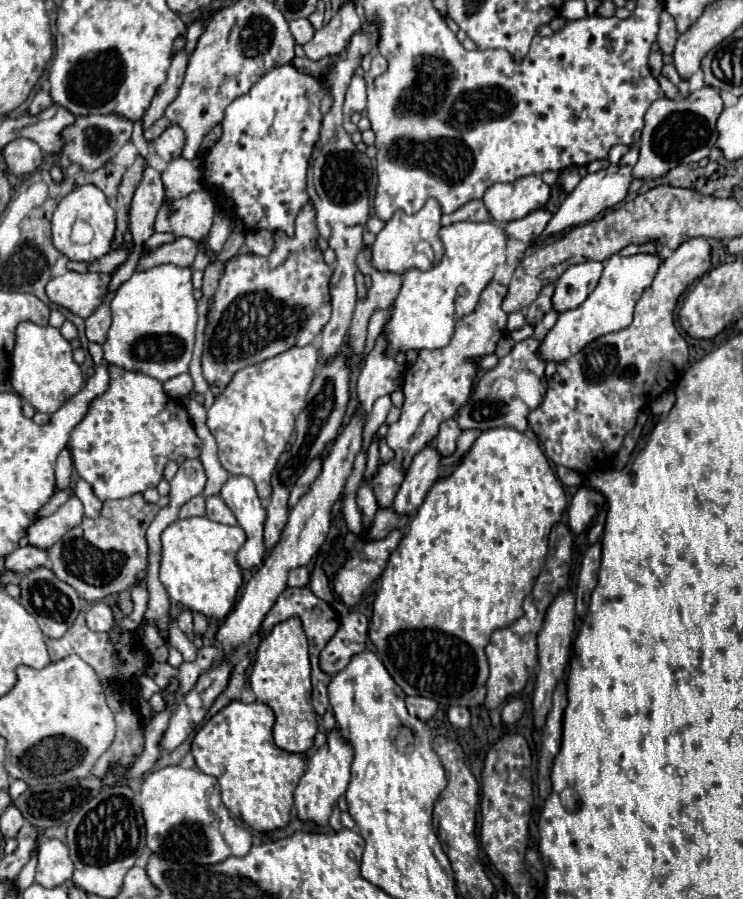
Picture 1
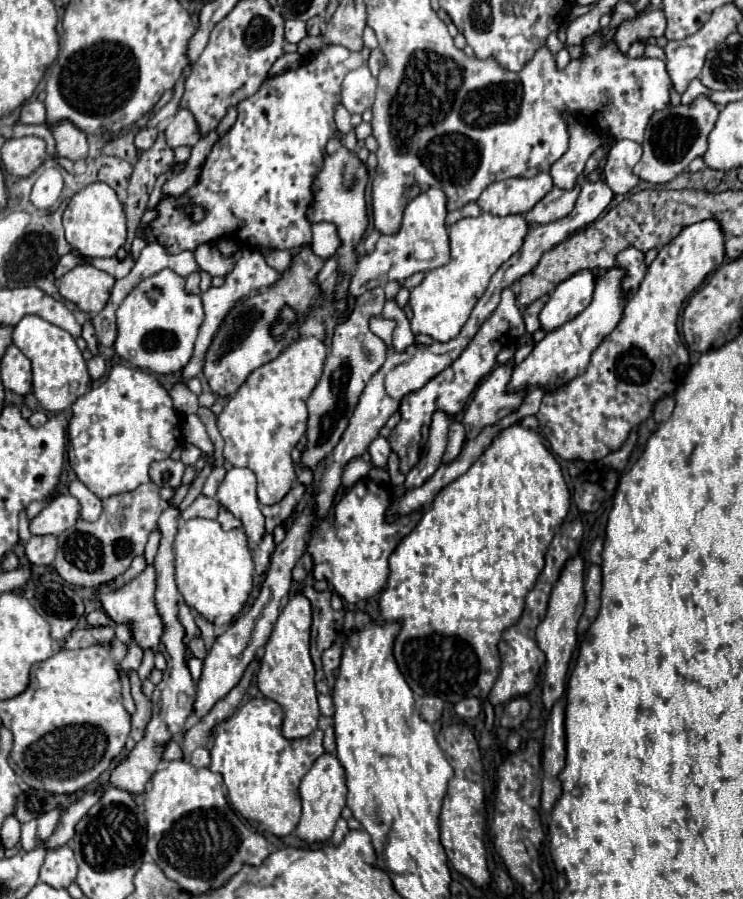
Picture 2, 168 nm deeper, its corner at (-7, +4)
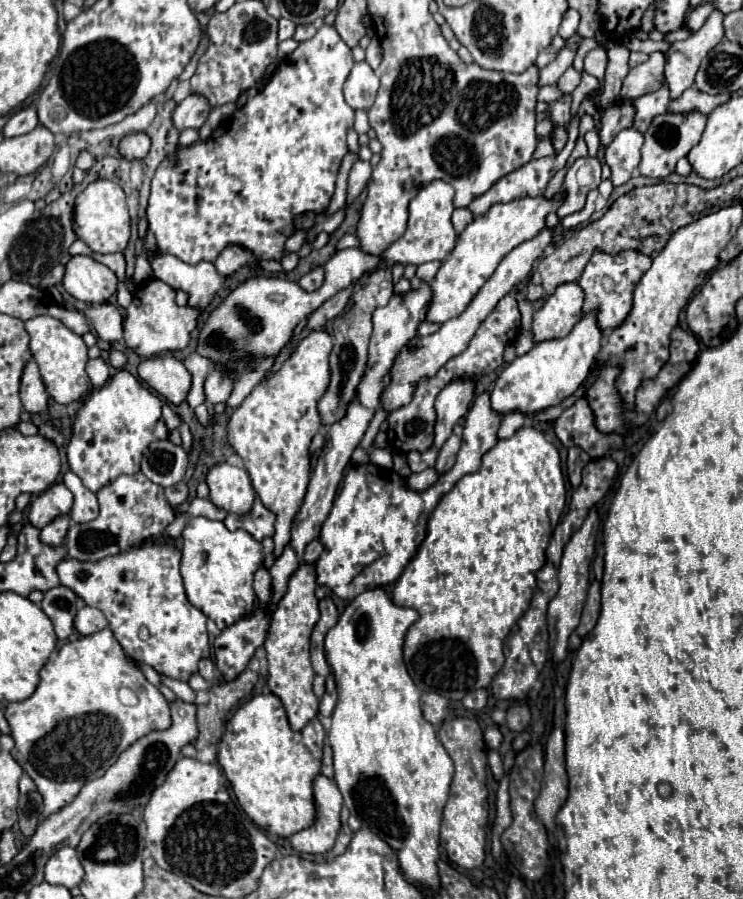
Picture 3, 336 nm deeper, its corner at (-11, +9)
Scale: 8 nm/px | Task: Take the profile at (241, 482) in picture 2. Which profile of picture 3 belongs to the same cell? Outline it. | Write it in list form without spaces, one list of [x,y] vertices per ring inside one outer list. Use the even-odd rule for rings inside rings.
[[[219,462],[209,468],[207,478],[209,500],[227,512],[247,514],[253,506],[253,486],[247,470]]]

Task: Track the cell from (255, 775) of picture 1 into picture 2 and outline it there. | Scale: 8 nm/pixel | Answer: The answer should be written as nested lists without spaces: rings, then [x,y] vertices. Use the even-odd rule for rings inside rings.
[[[251,699],[241,705],[223,725],[217,725],[213,731],[211,745],[211,771],[219,771],[227,786],[228,800],[233,807],[257,829],[267,831],[277,837],[289,835],[301,817],[301,799],[299,799],[299,783],[303,775],[311,769],[315,759],[325,751],[323,749],[324,732],[317,729],[305,739],[285,739],[281,735],[281,707],[271,699]]]

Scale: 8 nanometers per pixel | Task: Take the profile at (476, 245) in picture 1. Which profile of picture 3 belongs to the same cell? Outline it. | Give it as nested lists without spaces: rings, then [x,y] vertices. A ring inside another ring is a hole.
[[[557,192],[553,198],[525,196],[525,198],[511,200],[507,204],[495,204],[487,214],[477,216],[461,232],[449,260],[441,264],[431,284],[433,300],[427,310],[427,320],[443,324],[445,320],[459,316],[467,308],[467,304],[473,300],[473,296],[479,292],[479,288],[495,272],[503,256],[509,254],[513,248],[517,248],[519,244],[535,238],[545,228],[545,216],[549,212],[555,212],[561,206],[563,198],[565,198],[565,192]]]

